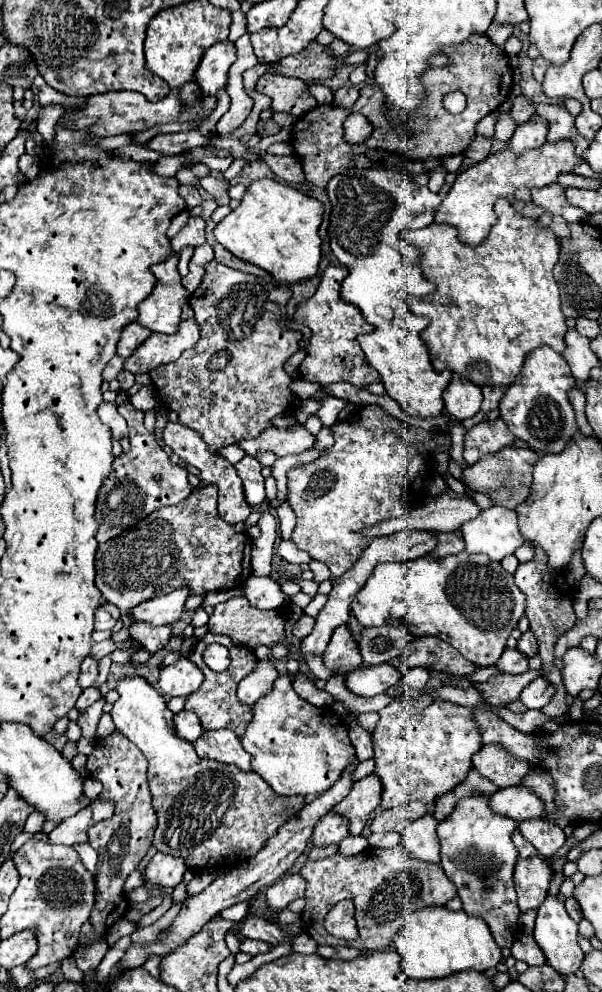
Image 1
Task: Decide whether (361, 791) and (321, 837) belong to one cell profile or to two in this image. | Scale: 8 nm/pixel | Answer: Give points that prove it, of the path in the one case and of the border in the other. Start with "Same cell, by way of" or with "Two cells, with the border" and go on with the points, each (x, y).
Two cells, with the border (331, 812), (337, 813), (338, 815), (342, 815), (342, 817), (345, 817), (348, 820), (349, 834)

